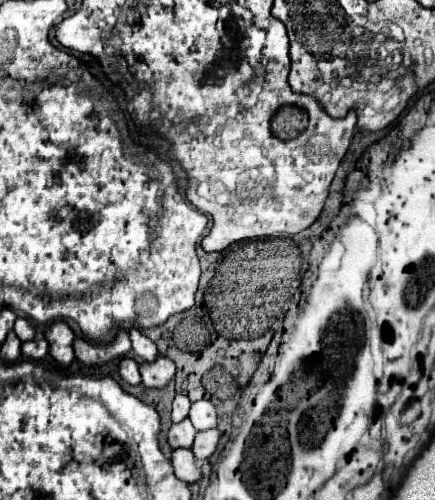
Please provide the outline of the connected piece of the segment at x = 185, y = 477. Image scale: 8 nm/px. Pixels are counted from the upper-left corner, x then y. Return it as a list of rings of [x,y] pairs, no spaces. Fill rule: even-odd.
[[[174,449],[170,461],[178,479],[186,483],[196,483],[200,479],[200,469],[196,467],[196,459],[190,449]]]

